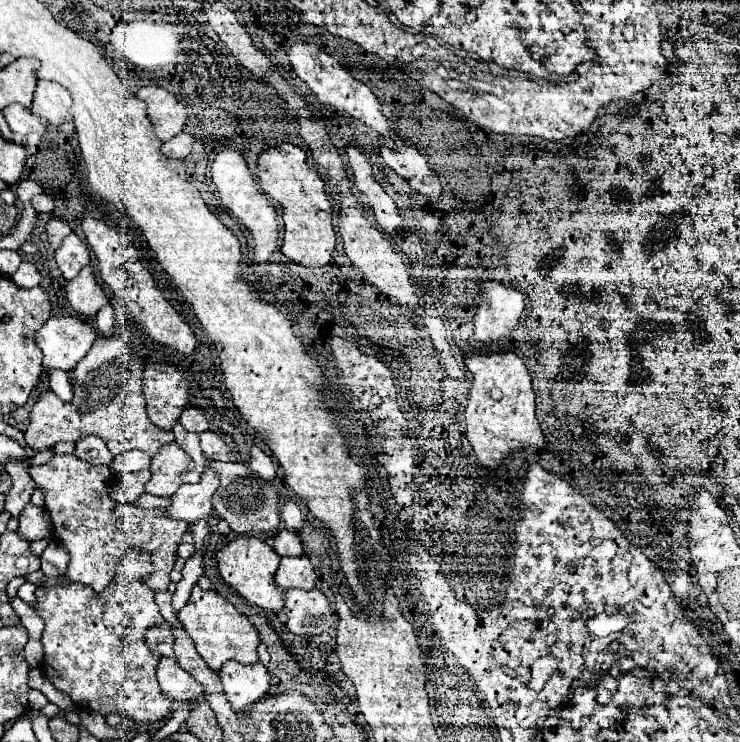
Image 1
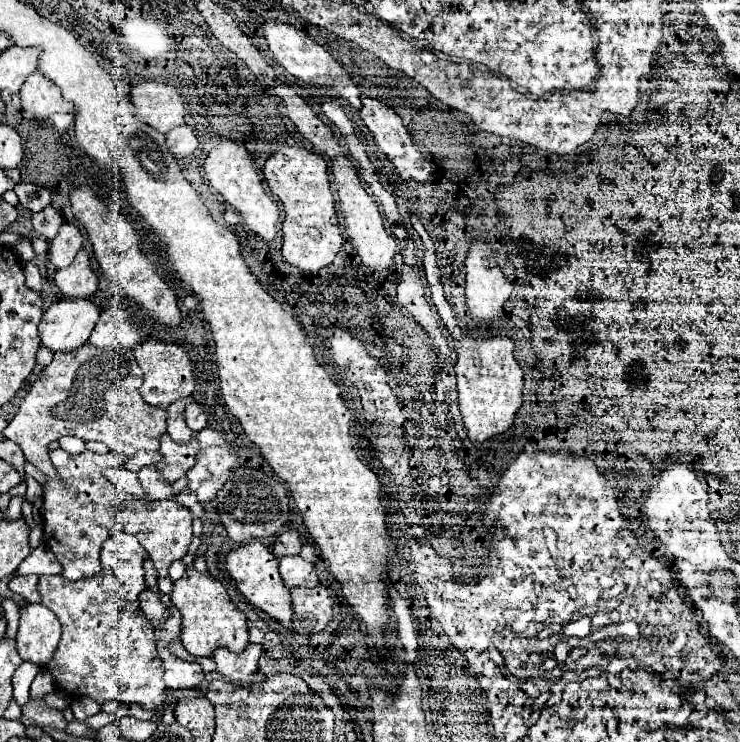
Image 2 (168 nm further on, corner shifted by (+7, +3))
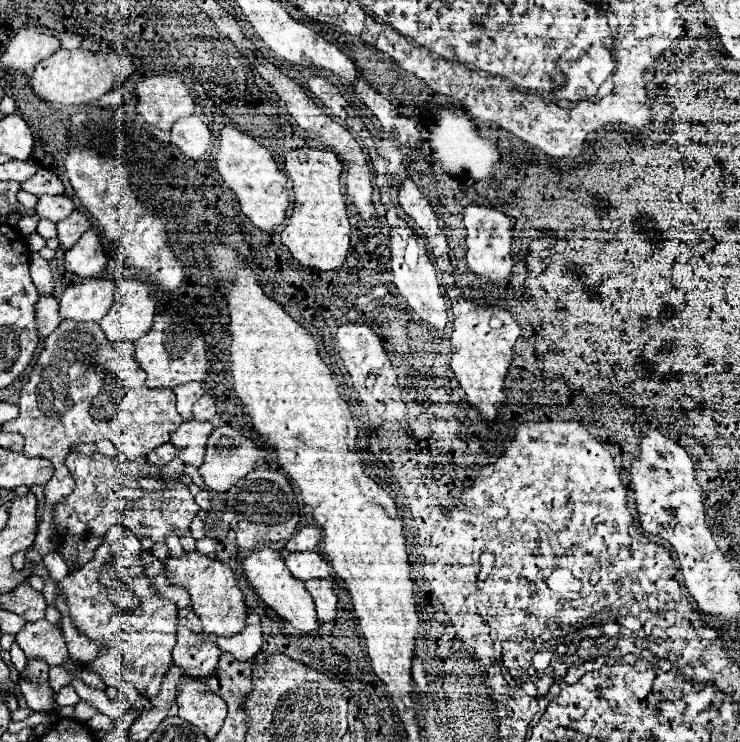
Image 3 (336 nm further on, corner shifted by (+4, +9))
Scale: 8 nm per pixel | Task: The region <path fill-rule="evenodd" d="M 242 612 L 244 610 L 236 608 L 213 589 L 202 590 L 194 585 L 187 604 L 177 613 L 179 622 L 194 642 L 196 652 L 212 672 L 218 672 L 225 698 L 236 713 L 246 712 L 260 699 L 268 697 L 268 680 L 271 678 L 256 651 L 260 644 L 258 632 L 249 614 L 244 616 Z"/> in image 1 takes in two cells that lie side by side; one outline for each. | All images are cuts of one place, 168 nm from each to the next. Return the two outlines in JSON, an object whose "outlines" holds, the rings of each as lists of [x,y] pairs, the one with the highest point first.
{"outlines":[[[[194,585],[190,597],[177,615],[182,622],[187,634],[194,642],[196,652],[204,659],[212,672],[220,672],[220,669],[228,661],[240,662],[244,665],[254,665],[260,662],[258,657],[259,635],[249,614],[242,614],[244,610],[236,608],[226,597],[223,597],[213,589],[202,590]]],[[[228,661],[218,673],[224,686],[225,698],[236,713],[247,709],[266,698],[268,692],[268,670],[261,662],[254,665],[244,665],[236,661]]]]}

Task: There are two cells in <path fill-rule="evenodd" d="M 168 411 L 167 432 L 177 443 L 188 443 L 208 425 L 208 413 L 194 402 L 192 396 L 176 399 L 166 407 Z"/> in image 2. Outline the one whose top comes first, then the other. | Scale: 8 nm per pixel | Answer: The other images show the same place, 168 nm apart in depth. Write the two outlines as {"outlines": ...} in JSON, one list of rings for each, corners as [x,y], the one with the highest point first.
{"outlines":[[[[192,396],[176,399],[166,407],[168,411],[167,432],[177,443],[188,443],[194,436],[194,431],[187,426],[184,411],[188,402],[194,402]]],[[[188,402],[188,407],[184,411],[185,421],[194,434],[197,434],[208,425],[208,413],[203,413],[204,407],[199,406],[197,402]]]]}

